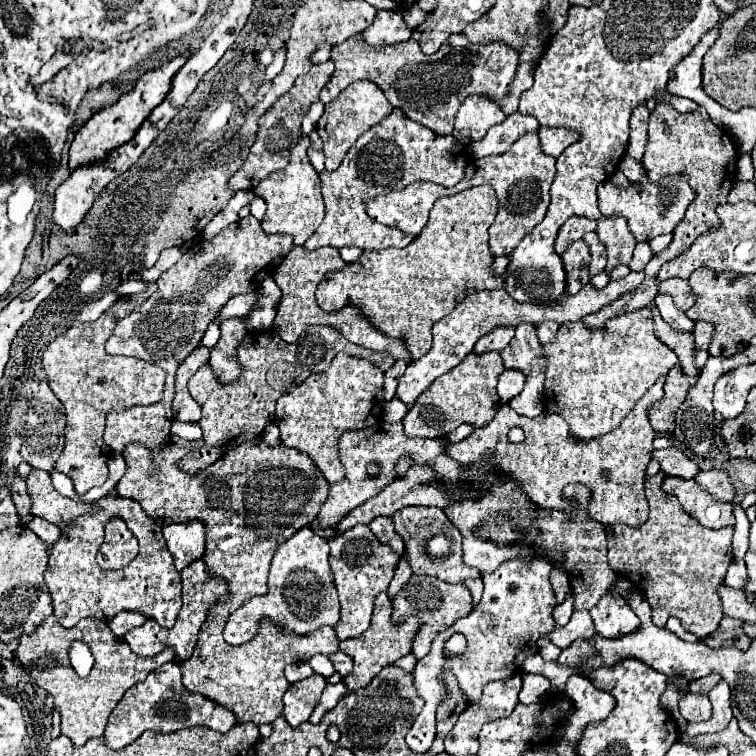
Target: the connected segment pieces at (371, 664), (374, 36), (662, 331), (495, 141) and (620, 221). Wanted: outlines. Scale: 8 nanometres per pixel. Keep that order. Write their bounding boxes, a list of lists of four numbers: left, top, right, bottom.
[[340,592,422,690],[362,10,412,46],[650,304,698,380],[470,112,538,158],[596,216,636,272]]

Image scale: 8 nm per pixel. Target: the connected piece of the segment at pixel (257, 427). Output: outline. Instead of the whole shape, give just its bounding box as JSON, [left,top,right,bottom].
[178,326,396,476]

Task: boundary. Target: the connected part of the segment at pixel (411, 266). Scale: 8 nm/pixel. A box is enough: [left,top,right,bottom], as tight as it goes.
[316,186,502,360]

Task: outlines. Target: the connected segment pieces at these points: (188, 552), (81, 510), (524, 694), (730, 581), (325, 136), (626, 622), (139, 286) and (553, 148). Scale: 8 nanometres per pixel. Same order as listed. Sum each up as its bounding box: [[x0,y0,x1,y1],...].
[[162,522,204,570],[26,470,90,526],[518,674,550,704],[722,560,746,588],[316,82,392,170],[590,594,640,638],[116,280,147,296],[538,128,580,158]]

